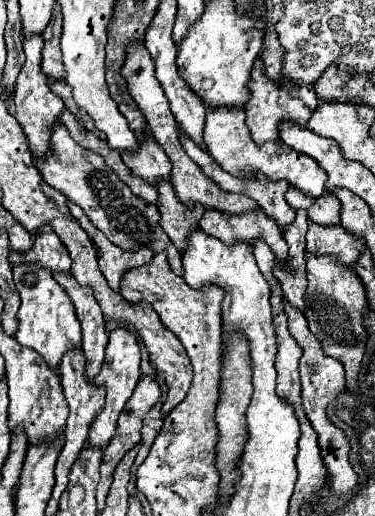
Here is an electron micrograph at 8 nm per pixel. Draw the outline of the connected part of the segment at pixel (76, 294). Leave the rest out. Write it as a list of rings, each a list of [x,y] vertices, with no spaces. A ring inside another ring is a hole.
[[[55,272],[53,278],[67,290],[69,298],[73,300],[75,314],[81,322],[81,334],[83,334],[81,348],[87,358],[87,376],[89,380],[93,380],[93,376],[97,376],[101,370],[107,346],[105,318],[101,314],[97,300],[93,298],[91,286],[81,286],[69,272]]]

